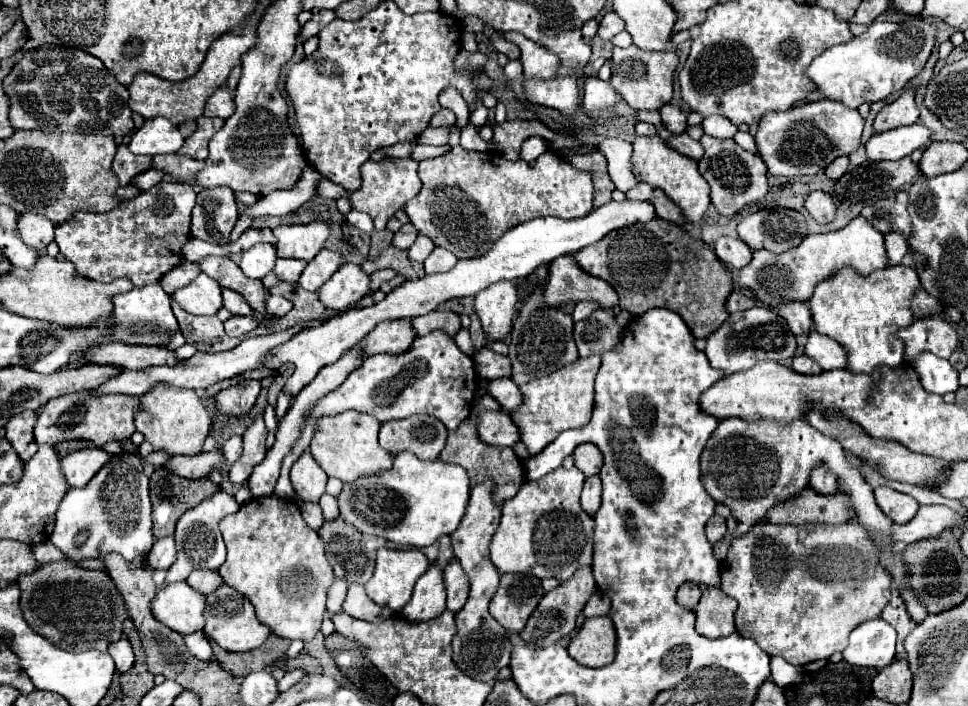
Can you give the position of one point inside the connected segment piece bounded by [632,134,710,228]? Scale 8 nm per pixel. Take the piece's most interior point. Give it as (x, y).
(653, 161)

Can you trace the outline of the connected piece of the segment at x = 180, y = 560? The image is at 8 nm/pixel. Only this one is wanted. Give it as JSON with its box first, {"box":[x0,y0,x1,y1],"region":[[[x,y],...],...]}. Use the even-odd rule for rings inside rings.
{"box":[166,490,240,584],"region":[[[220,490],[214,496],[202,500],[196,508],[192,508],[192,510],[188,510],[188,512],[182,514],[182,518],[176,524],[176,532],[174,532],[178,558],[170,566],[170,570],[166,574],[166,584],[186,580],[192,570],[218,570],[222,566],[222,562],[226,558],[226,546],[224,546],[218,522],[226,514],[238,512],[238,508],[240,508],[240,504],[234,500],[234,496],[230,496],[230,494],[226,494],[226,492]]]}

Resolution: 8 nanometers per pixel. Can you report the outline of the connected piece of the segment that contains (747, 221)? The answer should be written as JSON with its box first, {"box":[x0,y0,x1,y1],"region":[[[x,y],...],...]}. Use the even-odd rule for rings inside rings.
{"box":[738,208,808,254],"region":[[[768,208],[748,214],[738,224],[738,234],[752,250],[766,248],[780,254],[798,246],[806,238],[808,224],[796,210]]]}

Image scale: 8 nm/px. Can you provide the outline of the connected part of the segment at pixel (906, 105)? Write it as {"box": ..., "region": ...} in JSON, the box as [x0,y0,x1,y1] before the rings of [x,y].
{"box":[874,90,918,132],"region":[[[914,90],[904,92],[900,98],[896,98],[894,102],[886,104],[874,120],[874,132],[886,132],[898,126],[908,126],[908,124],[916,124],[918,122],[918,106],[914,102]]]}

